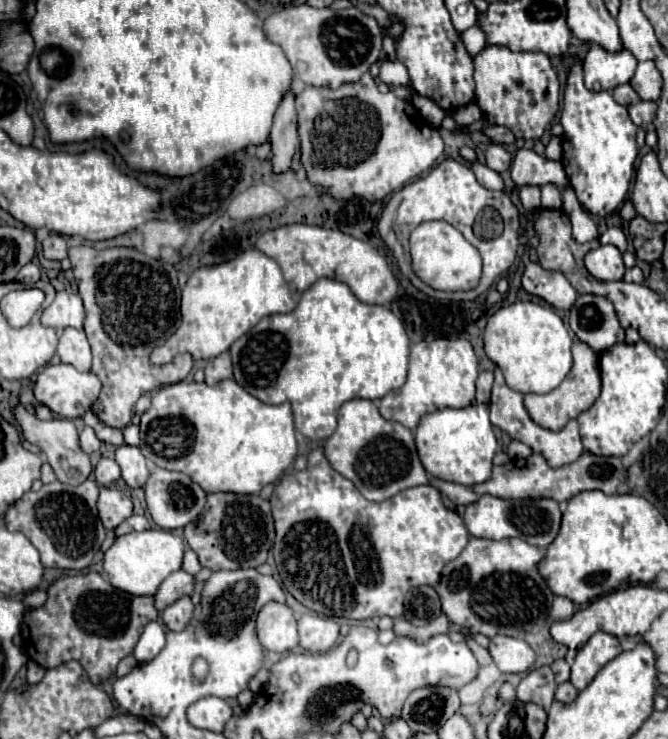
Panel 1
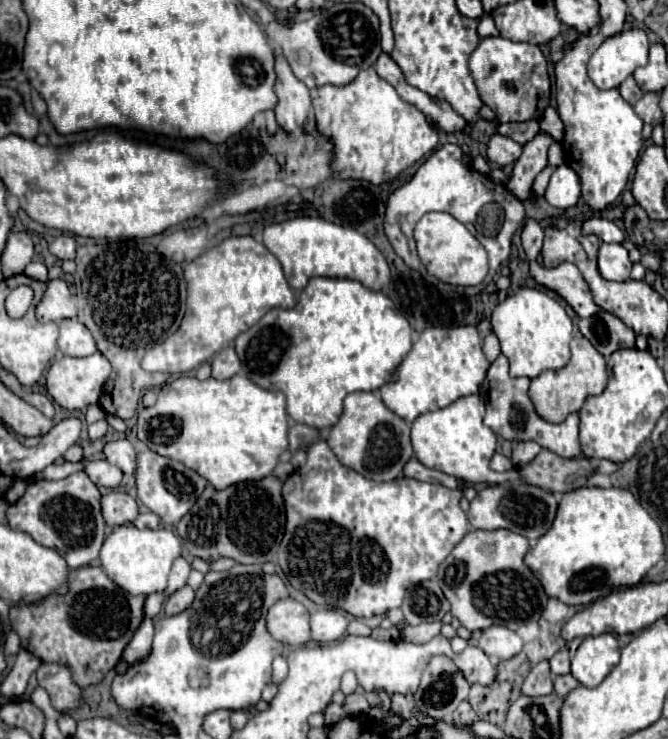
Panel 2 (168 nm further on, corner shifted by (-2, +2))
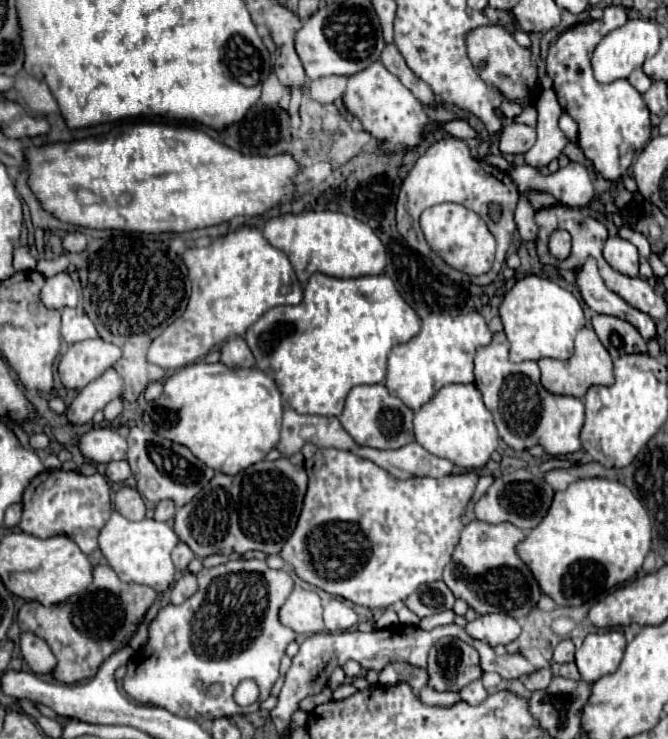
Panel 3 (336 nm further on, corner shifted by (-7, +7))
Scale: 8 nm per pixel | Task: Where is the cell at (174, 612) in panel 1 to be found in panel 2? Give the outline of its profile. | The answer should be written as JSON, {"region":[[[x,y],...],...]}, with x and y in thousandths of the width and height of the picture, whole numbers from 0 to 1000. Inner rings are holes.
{"region":[[[274,793],[268,796],[262,804],[256,804],[247,815],[247,831],[250,834],[262,834],[268,828],[274,828],[277,823],[283,823],[289,817],[289,809],[292,809],[292,801],[286,793]]]}

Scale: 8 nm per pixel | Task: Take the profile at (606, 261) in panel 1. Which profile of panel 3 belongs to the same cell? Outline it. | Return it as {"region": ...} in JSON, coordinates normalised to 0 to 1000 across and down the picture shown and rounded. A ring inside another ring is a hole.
{"region":[[[910,321],[904,332],[904,350],[931,372],[955,375],[955,337],[928,321]]]}

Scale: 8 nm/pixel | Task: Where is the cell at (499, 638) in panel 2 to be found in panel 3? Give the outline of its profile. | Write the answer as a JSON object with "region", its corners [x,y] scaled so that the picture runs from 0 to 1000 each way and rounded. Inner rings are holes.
{"region":[[[737,829],[737,832],[722,832],[713,840],[698,846],[698,857],[707,859],[710,865],[728,867],[731,873],[760,873],[772,867],[781,857],[778,846],[772,838],[754,832],[754,829]]]}

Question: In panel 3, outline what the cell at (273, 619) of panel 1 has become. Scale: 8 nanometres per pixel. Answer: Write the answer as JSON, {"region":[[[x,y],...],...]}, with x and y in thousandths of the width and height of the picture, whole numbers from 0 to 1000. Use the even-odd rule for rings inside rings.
{"region":[[[443,794],[419,824],[419,843],[446,859],[470,859],[485,854],[479,808],[470,800]]]}

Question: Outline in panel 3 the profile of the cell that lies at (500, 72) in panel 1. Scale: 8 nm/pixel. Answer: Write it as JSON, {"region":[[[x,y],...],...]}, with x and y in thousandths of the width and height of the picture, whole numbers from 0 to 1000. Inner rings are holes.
{"region":[[[728,34],[728,37],[716,37],[710,42],[701,45],[698,50],[701,55],[701,77],[707,83],[707,88],[713,91],[716,101],[743,123],[749,123],[749,129],[754,129],[760,137],[775,139],[781,145],[802,139],[811,118],[805,112],[805,91],[799,85],[799,72],[796,66],[778,64],[769,50],[749,34]]]}

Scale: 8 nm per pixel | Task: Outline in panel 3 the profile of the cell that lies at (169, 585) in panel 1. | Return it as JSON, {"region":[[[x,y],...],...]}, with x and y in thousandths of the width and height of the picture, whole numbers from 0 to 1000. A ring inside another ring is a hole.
{"region":[[[266,735],[263,743],[257,746],[257,759],[266,773],[278,773],[278,767],[287,756],[290,756],[290,748],[284,746],[284,740],[278,735]]]}

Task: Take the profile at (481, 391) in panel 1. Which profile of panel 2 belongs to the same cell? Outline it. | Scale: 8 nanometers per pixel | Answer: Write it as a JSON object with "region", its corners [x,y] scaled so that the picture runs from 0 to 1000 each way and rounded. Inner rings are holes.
{"region":[[[732,449],[732,452],[726,455],[723,476],[726,476],[726,482],[729,482],[732,487],[741,487],[741,482],[750,479],[750,474],[747,474],[747,460],[744,460],[744,455],[741,455],[738,449]]]}

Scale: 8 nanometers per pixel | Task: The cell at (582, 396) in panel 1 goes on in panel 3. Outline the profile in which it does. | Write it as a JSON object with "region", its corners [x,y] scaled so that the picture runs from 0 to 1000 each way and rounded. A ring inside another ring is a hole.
{"region":[[[871,442],[862,453],[862,475],[850,488],[829,488],[829,486],[808,486],[805,488],[811,502],[811,521],[817,529],[829,535],[853,535],[871,540],[886,521],[916,521],[916,486],[907,470],[898,464],[886,442]]]}

